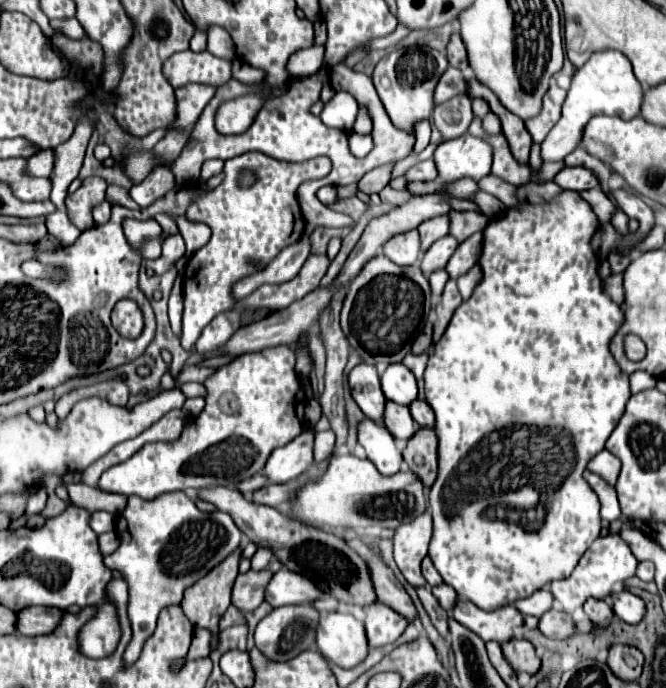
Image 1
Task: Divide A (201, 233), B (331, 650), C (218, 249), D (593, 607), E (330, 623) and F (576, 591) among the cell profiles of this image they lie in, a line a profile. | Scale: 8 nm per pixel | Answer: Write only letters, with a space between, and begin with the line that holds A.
A
B E
C
D
F

